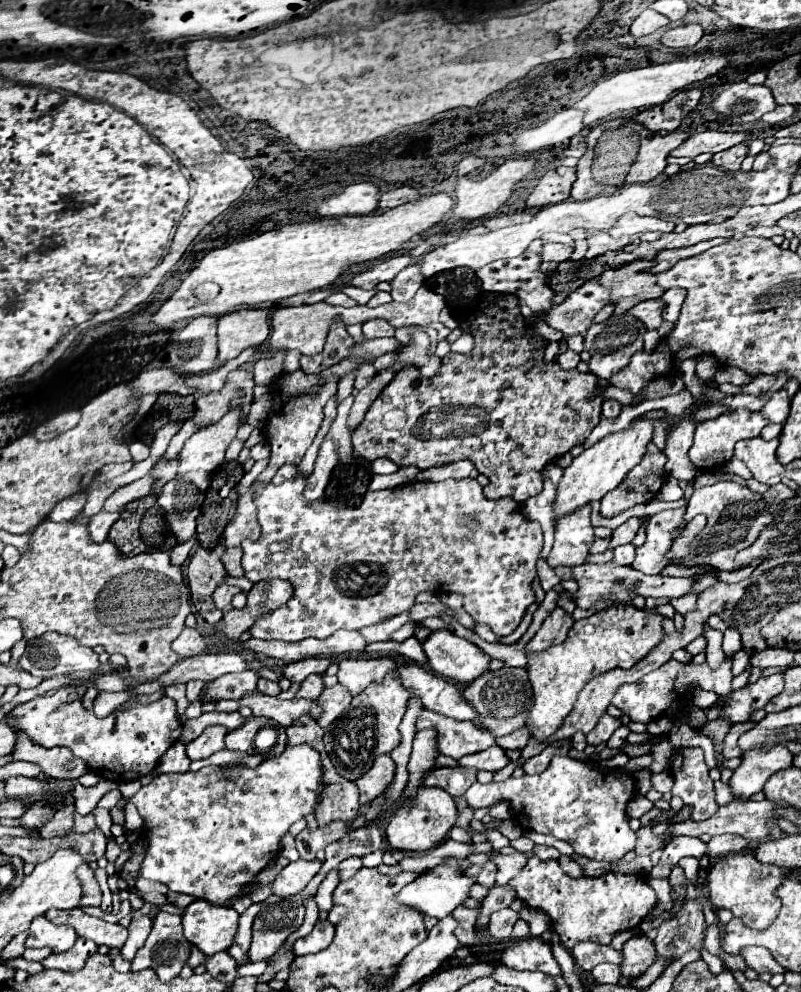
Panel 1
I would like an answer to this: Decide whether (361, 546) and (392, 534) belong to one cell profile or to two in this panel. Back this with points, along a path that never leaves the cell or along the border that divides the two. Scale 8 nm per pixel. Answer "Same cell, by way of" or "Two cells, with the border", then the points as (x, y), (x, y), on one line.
Same cell, by way of (378, 534)

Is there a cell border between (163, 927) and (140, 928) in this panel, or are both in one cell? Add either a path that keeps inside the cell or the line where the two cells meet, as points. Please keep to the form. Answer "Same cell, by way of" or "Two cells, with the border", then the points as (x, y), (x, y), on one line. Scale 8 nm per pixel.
Two cells, with the border (131, 961), (134, 959), (136, 952), (146, 943), (153, 926), (154, 916)

